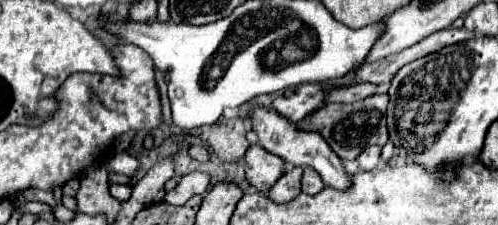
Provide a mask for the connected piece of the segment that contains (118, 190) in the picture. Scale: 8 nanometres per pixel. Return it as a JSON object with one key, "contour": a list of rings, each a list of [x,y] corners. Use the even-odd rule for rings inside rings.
{"contour":[[[112,185],[112,187],[110,187],[110,193],[112,193],[114,199],[118,199],[118,201],[124,203],[124,201],[130,199],[132,187],[130,187],[130,185]]]}

